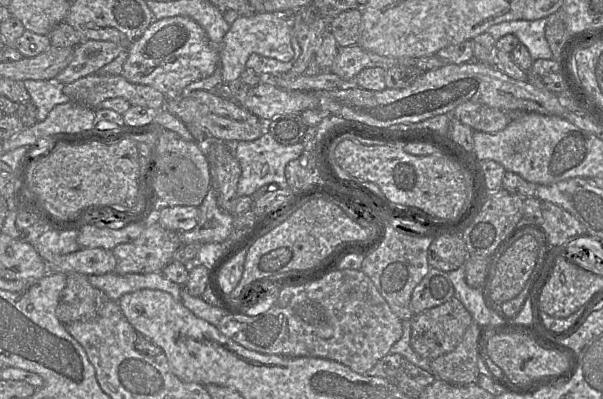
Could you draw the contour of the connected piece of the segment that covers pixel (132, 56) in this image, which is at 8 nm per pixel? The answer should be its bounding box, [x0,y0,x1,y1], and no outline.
[121,16,219,99]

